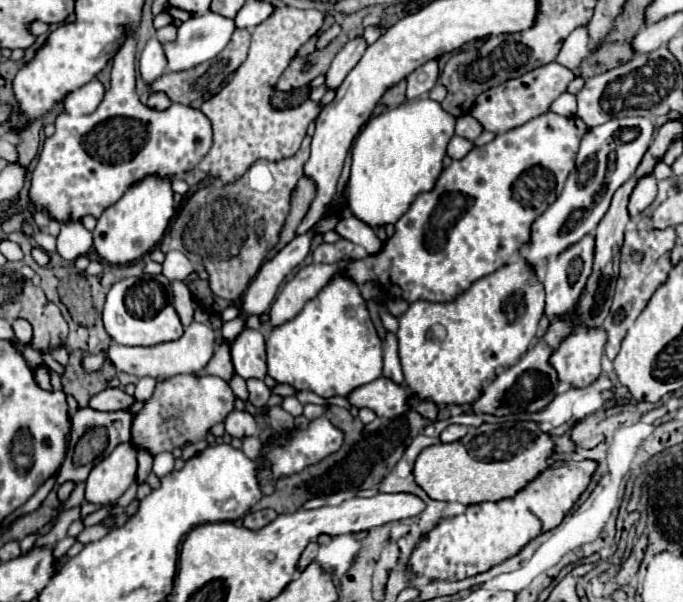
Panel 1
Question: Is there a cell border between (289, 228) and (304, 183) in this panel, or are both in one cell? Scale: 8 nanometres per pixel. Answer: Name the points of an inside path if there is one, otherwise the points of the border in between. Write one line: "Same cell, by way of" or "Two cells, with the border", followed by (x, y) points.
Same cell, by way of (299, 206)

